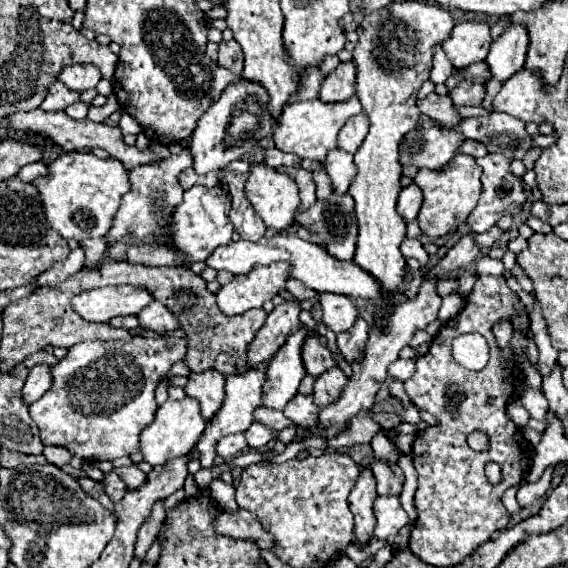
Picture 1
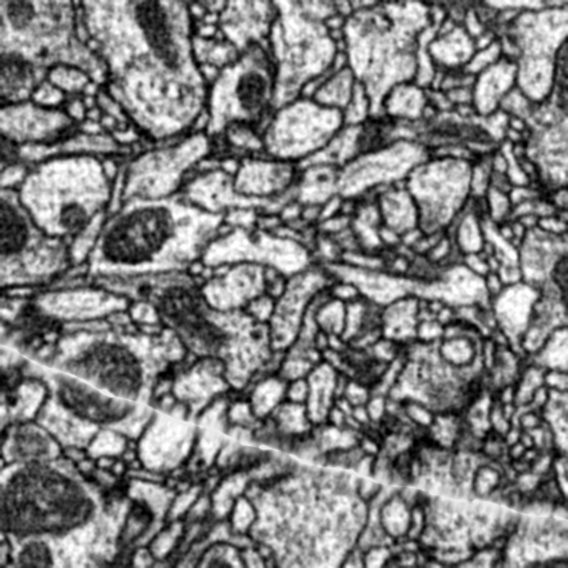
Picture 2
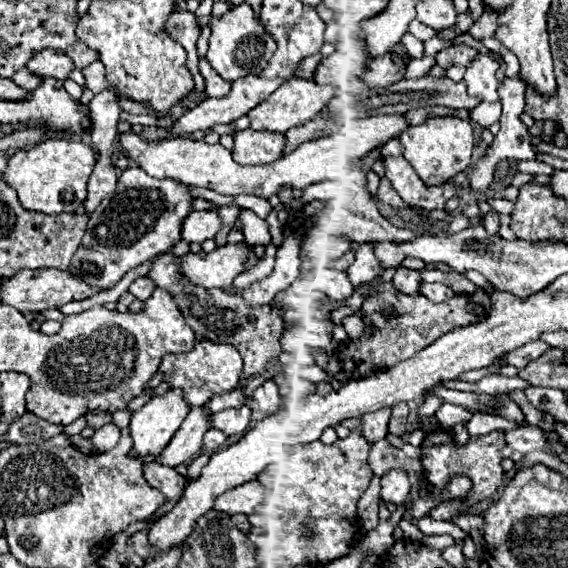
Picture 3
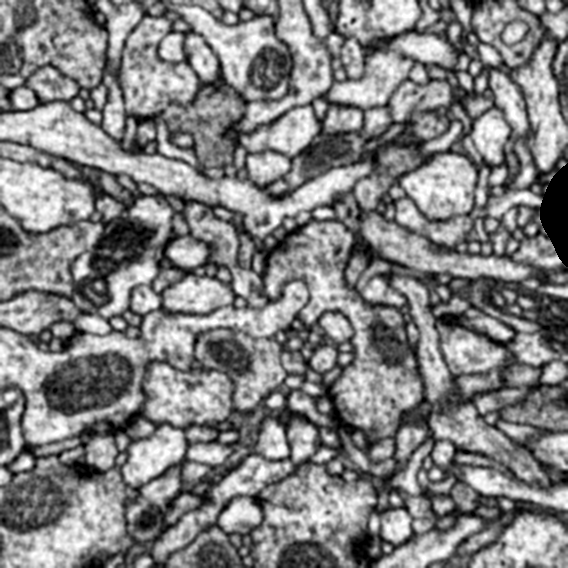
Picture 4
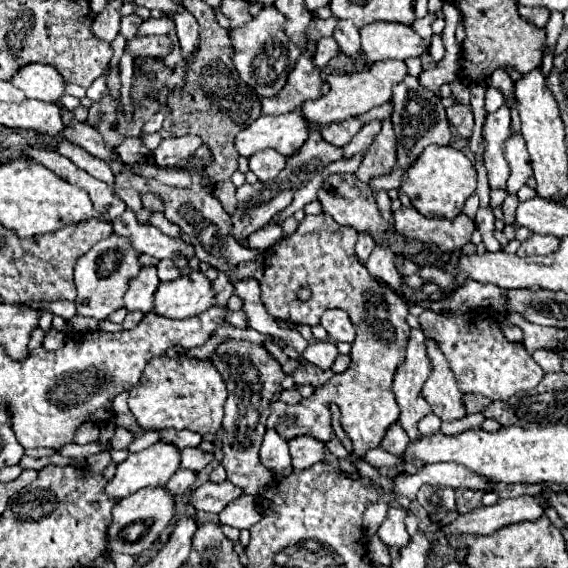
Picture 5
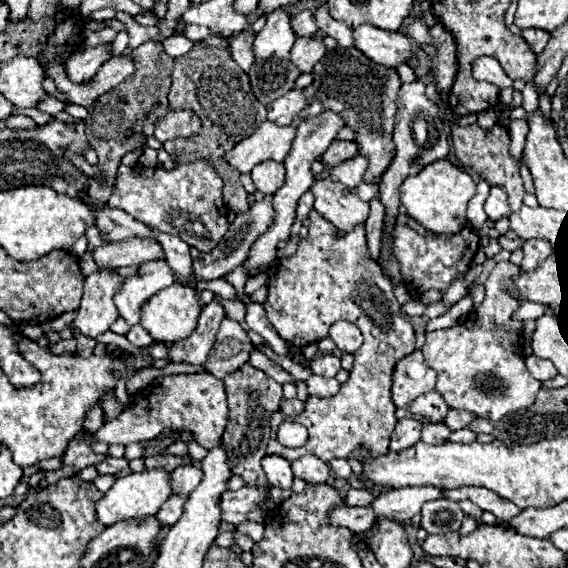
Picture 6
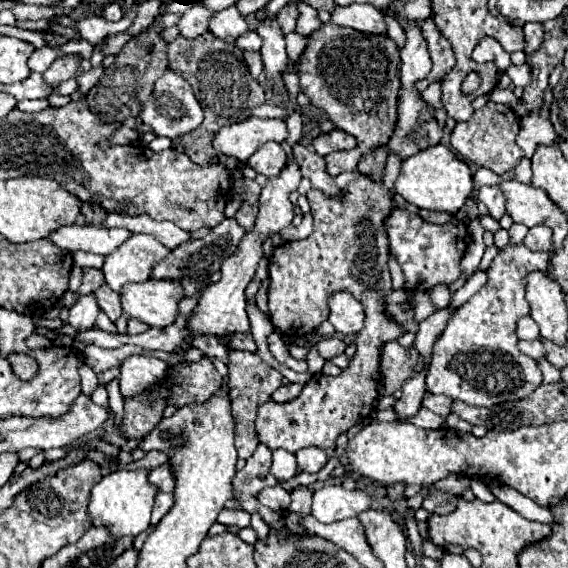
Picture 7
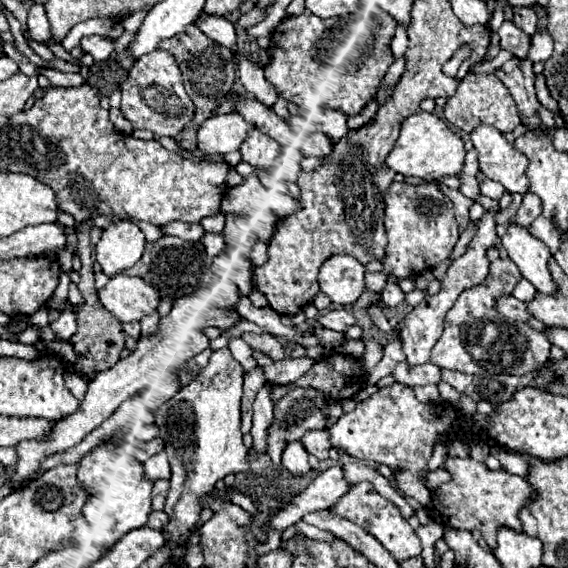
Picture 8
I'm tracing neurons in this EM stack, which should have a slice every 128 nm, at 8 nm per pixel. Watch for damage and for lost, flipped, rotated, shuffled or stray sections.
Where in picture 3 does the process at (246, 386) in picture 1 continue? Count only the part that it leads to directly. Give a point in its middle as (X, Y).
(188, 443)

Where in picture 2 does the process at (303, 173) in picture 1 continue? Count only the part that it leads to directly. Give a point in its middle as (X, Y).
(294, 210)

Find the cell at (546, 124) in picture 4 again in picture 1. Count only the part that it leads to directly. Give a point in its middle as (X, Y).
(553, 30)

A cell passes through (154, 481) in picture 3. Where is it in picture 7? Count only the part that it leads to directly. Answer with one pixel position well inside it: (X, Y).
(247, 485)

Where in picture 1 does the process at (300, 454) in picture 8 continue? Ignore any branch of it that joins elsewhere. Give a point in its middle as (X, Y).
(287, 371)

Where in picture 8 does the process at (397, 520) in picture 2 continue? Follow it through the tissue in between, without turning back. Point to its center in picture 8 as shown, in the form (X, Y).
(363, 504)

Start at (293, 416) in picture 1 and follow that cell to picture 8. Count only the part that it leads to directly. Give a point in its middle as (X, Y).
(316, 443)

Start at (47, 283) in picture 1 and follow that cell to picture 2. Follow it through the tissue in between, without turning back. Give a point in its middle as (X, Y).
(83, 245)

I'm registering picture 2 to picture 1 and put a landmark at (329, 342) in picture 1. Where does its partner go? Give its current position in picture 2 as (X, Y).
(324, 340)

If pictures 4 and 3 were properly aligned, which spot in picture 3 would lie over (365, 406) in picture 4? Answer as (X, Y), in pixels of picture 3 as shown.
(364, 367)

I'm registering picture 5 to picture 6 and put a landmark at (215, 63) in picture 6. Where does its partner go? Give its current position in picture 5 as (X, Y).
(213, 49)

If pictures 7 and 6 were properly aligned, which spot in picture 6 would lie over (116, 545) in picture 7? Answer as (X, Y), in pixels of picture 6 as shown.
(118, 559)

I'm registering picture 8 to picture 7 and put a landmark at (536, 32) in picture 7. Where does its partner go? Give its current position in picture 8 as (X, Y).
(523, 1)

